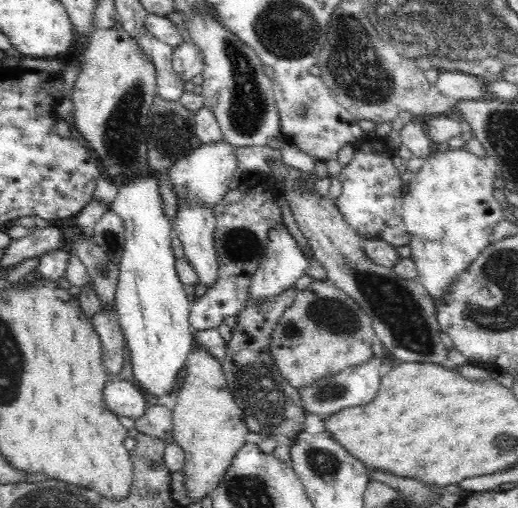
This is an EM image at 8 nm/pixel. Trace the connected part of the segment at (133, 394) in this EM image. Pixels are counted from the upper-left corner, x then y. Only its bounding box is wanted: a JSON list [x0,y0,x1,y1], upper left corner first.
[104,379,151,421]

